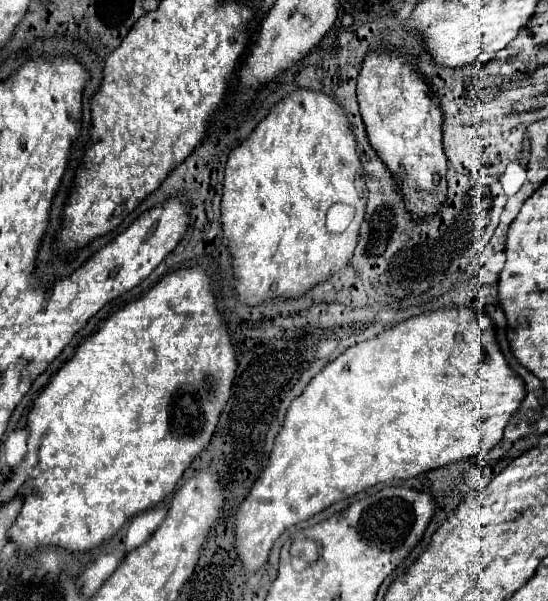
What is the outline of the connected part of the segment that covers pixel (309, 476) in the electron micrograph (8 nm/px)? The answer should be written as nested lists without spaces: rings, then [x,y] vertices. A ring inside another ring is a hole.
[[[451,308],[451,310],[435,310],[435,312],[425,312],[417,318],[409,318],[401,324],[397,324],[395,328],[385,330],[383,334],[379,334],[373,340],[367,342],[359,342],[353,348],[345,350],[341,356],[337,356],[333,362],[329,362],[303,390],[301,396],[297,396],[287,414],[285,414],[285,422],[275,438],[271,456],[267,466],[261,470],[261,474],[257,476],[251,492],[247,494],[247,498],[241,502],[241,506],[235,512],[235,550],[237,556],[245,568],[245,574],[255,574],[259,572],[259,568],[267,562],[269,558],[269,550],[273,546],[273,542],[293,524],[307,520],[315,514],[319,514],[321,510],[329,508],[335,502],[341,502],[357,492],[363,492],[379,482],[391,482],[391,480],[407,480],[407,478],[415,478],[417,474],[435,470],[439,466],[451,464],[451,462],[459,462],[471,456],[485,456],[501,438],[503,438],[503,428],[509,422],[509,418],[515,414],[515,410],[519,408],[519,404],[525,398],[525,388],[519,376],[513,374],[513,370],[509,368],[509,364],[505,362],[497,340],[495,340],[495,330],[491,328],[491,324],[485,318],[479,318],[473,310],[469,308]]]

